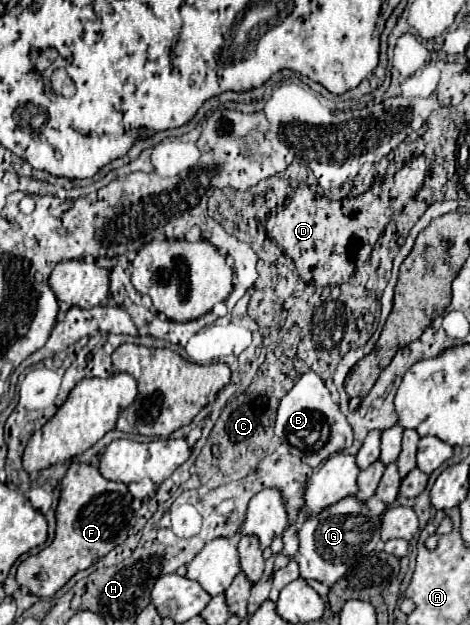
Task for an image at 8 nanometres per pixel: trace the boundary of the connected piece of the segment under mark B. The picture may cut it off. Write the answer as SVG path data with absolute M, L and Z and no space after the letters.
M305 373L293 389L281 399L275 421L275 435L287 443L289 453L303 459L307 465L317 467L331 455L351 447L353 429L341 413L339 405L331 399L329 389L317 373Z

